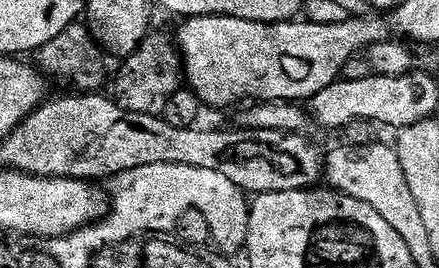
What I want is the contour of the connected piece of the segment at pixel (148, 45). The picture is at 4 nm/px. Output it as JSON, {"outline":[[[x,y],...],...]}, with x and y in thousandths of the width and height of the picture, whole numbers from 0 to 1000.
{"outline":[[[346,116],[330,149],[303,190],[303,205],[278,216],[271,276],[260,276],[262,347],[257,369],[285,414],[312,429],[371,425],[394,354],[412,332],[421,302],[421,246],[405,164],[380,123]]]}

